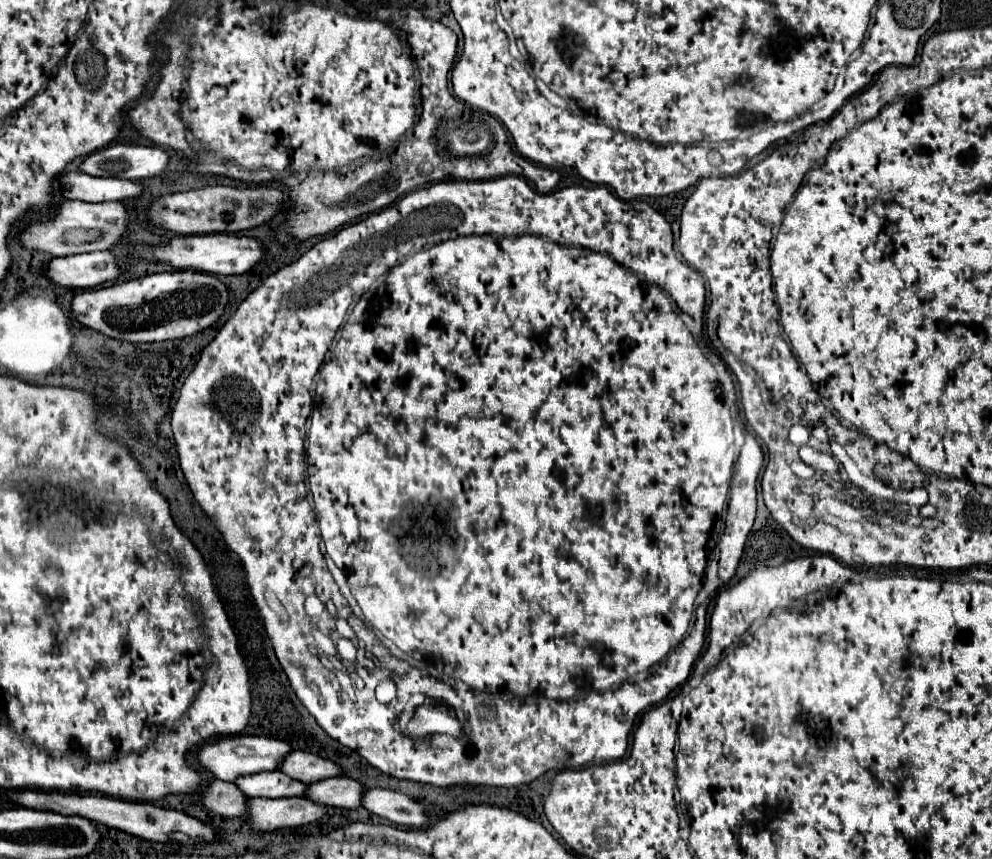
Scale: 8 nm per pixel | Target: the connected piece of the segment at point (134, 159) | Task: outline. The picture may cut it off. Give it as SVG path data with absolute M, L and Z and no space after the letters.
M111 144L89 154L79 172L109 178L125 176L125 180L143 180L161 174L169 164L167 154L155 146L135 146L135 144Z

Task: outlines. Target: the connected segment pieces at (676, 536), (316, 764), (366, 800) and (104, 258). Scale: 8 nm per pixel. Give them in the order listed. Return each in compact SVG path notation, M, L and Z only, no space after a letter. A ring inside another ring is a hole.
M504 176L504 177L499 177L499 178L497 178L497 180L481 180L481 182L457 182L457 180L447 180L447 182L435 182L435 184L431 184L431 186L425 186L425 188L421 188L421 190L415 190L415 192L409 192L409 194L407 194L407 196L403 196L403 198L401 198L401 200L397 200L397 202L395 202L395 204L391 204L391 206L387 206L387 208L383 208L383 210L381 210L381 212L375 212L375 214L371 214L371 216L369 216L369 218L365 218L365 220L361 220L361 222L357 222L357 224L349 224L349 226L345 226L345 228L341 228L341 230L339 230L339 232L337 232L337 234L335 234L335 236L331 236L331 238L325 238L325 240L321 240L321 242L319 242L319 244L315 244L315 246L313 246L313 248L311 248L311 250L309 250L309 252L307 252L307 254L303 254L303 256L301 256L301 258L299 258L299 260L297 260L297 262L293 262L293 264L289 264L289 266L285 266L285 268L281 268L281 270L279 270L279 272L275 272L275 274L271 274L271 276L269 276L269 278L267 278L267 280L265 280L265 282L263 282L263 284L261 284L261 286L259 286L259 288L257 288L257 290L253 290L253 292L251 292L251 294L249 294L249 296L247 296L247 298L245 298L245 300L243 300L243 302L241 302L241 306L239 306L239 308L237 308L237 312L235 312L235 314L233 314L233 316L231 316L231 318L229 318L229 320L227 320L227 322L225 322L225 326L223 326L223 328L221 328L221 330L219 330L219 334L217 334L217 336L215 336L215 340L213 340L213 342L211 342L211 344L207 344L207 346L205 346L205 350L203 350L203 352L201 352L201 358L199 358L199 362L197 362L197 366L195 366L195 368L193 368L193 372L191 372L191 374L189 374L189 376L187 376L187 380L185 380L185 384L183 384L183 388L181 388L181 396L179 396L179 400L177 400L177 404L175 404L175 410L173 410L173 420L171 420L171 426L173 426L173 436L175 436L175 444L177 444L177 452L179 452L179 460L181 460L181 468L183 468L183 472L185 472L185 478L187 478L187 482L189 482L189 488L191 488L191 492L193 492L193 496L195 496L195 500L197 500L197 502L199 502L199 504L201 504L201 508L203 508L203 510L205 510L205 512L207 512L207 514L209 514L209 516L211 516L211 518L213 518L213 522L215 522L215 524L217 524L217 528L219 528L219 530L221 530L221 534L223 534L223 536L225 536L225 542L227 542L227 544L229 544L229 548L231 548L231 550L235 550L235 552L237 552L237 554L239 554L239 556L241 556L241 560L243 560L243 566L245 566L245 572L247 572L247 582L249 582L249 586L251 586L251 594L253 594L253 598L255 598L255 604L257 604L257 608L259 608L259 612L261 612L261 618L263 618L263 622L265 622L265 630L267 630L267 634L269 634L269 638L271 638L271 642L273 642L273 648L275 648L275 654L277 654L277 660L279 660L279 662L281 662L281 666L283 666L283 670L285 670L285 674L287 674L287 678L289 678L289 682L291 682L291 688L293 688L293 690L295 690L295 694L297 694L297 698L299 698L299 700L301 700L301 702L303 702L303 706L305 706L305 708L307 708L307 710L309 710L309 712L311 712L311 716L313 716L313 718L315 718L315 720L317 720L317 722L319 722L319 726L321 726L321 728L323 728L323 730L325 730L325 732L327 732L327 734L329 734L329 736L331 736L331 738L335 738L335 740L337 740L337 742L339 742L339 744L343 744L343 746L347 746L347 748L351 748L351 750L355 750L355 752L357 752L357 754L359 754L359 756L363 756L363 758L365 758L365 760L367 760L367 762L369 762L369 764L371 764L371 766L375 766L375 768L379 768L379 770L381 770L381 772L385 772L385 774L389 774L389 776L393 776L393 778L401 778L401 780L413 780L413 782L421 782L421 784L433 784L433 786L455 786L455 784L483 784L483 786L519 786L519 784L527 784L527 782L533 782L533 780L535 780L535 778L539 778L539 776L543 776L543 774L545 774L545 772L549 772L549 770L569 770L569 768L571 768L571 770L575 770L575 768L579 768L579 766L591 766L591 764L603 764L603 762L609 762L609 760L619 760L619 758L623 758L623 756L625 756L625 752L627 752L627 746L629 746L629 744L627 744L627 742L629 742L629 732L631 732L631 728L633 728L633 722L635 722L635 716L637 716L637 714L639 714L639 712L643 712L643 710L645 710L645 708L649 708L649 706L655 706L655 704L659 704L659 702L661 702L661 700L665 700L665 698L667 698L667 697L668 697L668 696L669 696L669 692L671 692L671 690L675 690L675 688L677 688L677 686L680 686L680 685L682 685L682 684L683 684L683 683L684 683L684 682L685 682L685 681L686 681L686 680L687 680L687 676L689 676L689 672L691 672L691 668L693 668L693 662L695 662L695 660L697 660L697 656L699 656L699 652L701 652L701 648L703 648L703 642L705 642L705 628L707 628L707 619L706 619L706 616L707 616L707 607L708 607L708 604L709 604L709 602L710 602L710 600L711 600L711 598L712 598L712 596L713 596L713 595L715 595L715 594L716 594L716 591L717 591L717 588L720 588L720 587L721 587L721 582L729 582L729 580L731 580L731 578L733 578L733 576L735 576L735 568L737 568L737 564L739 564L739 558L741 558L741 554L743 554L743 546L745 546L745 540L747 540L747 534L749 534L749 530L751 530L751 526L753 526L753 518L755 518L755 517L756 517L756 511L757 511L757 488L756 488L756 485L757 485L757 482L758 482L758 476L759 476L759 470L761 470L761 466L763 466L763 450L761 450L761 444L759 444L759 442L757 442L757 438L755 438L755 436L753 436L753 434L748 434L748 433L749 433L749 432L747 432L747 430L746 430L746 427L745 427L745 424L744 424L744 422L743 422L743 421L742 421L742 420L741 420L741 419L740 419L740 417L739 417L739 408L738 408L738 405L737 405L737 402L725 402L725 397L726 397L726 398L727 398L727 397L728 397L728 395L731 395L731 394L732 394L732 393L735 393L735 389L734 389L734 384L733 384L733 380L732 380L732 378L731 378L731 375L730 375L730 373L729 373L729 371L728 371L728 369L727 369L727 367L726 367L726 365L725 365L725 364L724 364L724 362L723 362L723 360L721 360L721 358L720 358L720 356L719 356L719 355L718 355L718 354L717 354L717 353L716 353L716 352L715 352L715 351L714 351L714 350L713 350L713 349L712 349L712 348L710 348L710 347L709 347L709 346L708 346L708 345L707 345L707 344L703 344L703 340L702 340L702 339L701 339L701 322L703 322L703 310L705 310L705 286L703 286L703 278L701 278L701 274L699 274L699 272L697 272L697 270L693 270L693 268L691 268L691 266L687 266L687 264L683 264L683 262L681 262L681 260L677 260L677 256L675 256L675 250L673 250L673 232L671 232L671 226L669 226L669 222L667 222L667 220L666 220L666 219L665 219L665 218L663 218L663 216L661 216L661 214L659 214L659 212L657 212L657 210L653 210L653 208L651 208L651 206L649 206L649 204L645 204L645 202L641 202L641 200L635 200L635 202L625 202L625 200L617 200L617 196L615 196L615 194L613 194L613 192L611 192L611 190L609 190L609 188L607 188L607 186L593 186L593 188L583 188L583 186L571 186L571 188L561 188L561 190L557 190L557 192L549 192L549 194L539 194L539 192L535 192L535 190L533 190L533 188L531 188L531 186L529 186L529 184L527 184L527 182L525 182L525 180L523 180L523 177L521 177L521 176ZM439 226L453 226L453 228L451 228L451 232L445 232L445 230L443 230L443 232L441 232L441 230L423 230L423 228L439 228ZM635 272L637 272L637 274L643 274L643 276L645 276L645 278L647 278L647 280L649 280L649 282L651 282L651 284L645 284L645 280L641 280L641 278L639 278L639 276L637 276L637 274L635 274ZM689 316L691 316L691 318L693 318L693 322L695 322L695 330L694 330L694 327L687 327L687 326L685 326L685 324L683 324L683 319L684 319L684 317L686 317L686 318L689 318ZM317 372L319 372L319 378L317 378L317 384L315 384L315 400L313 400L313 398L312 398L312 408L313 408L313 416L311 416L311 419L309 419L309 418L310 418L310 416L309 416L309 412L311 412L311 413L312 413L312 408L311 408L311 397L312 397L312 393L311 393L311 390L312 390L312 387L311 387L311 380L313 380L313 376L315 376L315 374L317 374ZM245 412L249 412L249 432L245 432ZM722 532L723 532L723 536L721 536L721 544L719 544L719 546L721 546L721 558L719 558L719 578L718 578L718 575L716 575L716 574L715 574L715 575L711 575L711 574L714 574L714 573L709 573L709 571L708 571L708 567L709 567L709 553L710 553L710 552L711 552L711 536L720 536L720 535L721 535L721 534L722 534ZM699 591L700 591L700 592L702 592L702 591L706 591L706 593L707 593L707 596L708 596L708 598L707 598L707 600L708 600L708 602L706 602L706 603L704 603L704 604L702 604L702 605L701 605L701 606L699 606L699 607L698 607L698 608L697 608L697 609L696 609L696 621L689 621L689 620L691 620L691 614L693 614L693 609L694 609L694 607L695 607L695 606L696 606L696 603L695 603L695 598L697 598L697 594L699 594ZM327 600L334 600L334 603L339 603L339 604L340 604L340 606L338 606L338 615L337 615L337 617L336 617L336 618L335 618L335 624L336 624L336 629L337 629L337 633L338 633L338 635L340 635L340 637L343 637L343 638L350 638L350 630L352 630L352 632L353 632L353 633L352 633L352 634L353 634L353 635L354 635L354 637L357 637L357 638L358 638L358 640L359 640L359 643L360 643L360 644L361 644L361 643L362 643L362 644L363 644L363 645L364 645L364 646L365 646L365 648L366 648L366 651L369 651L369 652L371 652L371 653L372 653L372 654L373 654L373 655L374 655L374 659L378 659L378 660L379 660L379 661L380 661L380 663L381 663L381 664L382 664L382 668L379 668L379 669L381 669L381 670L386 670L386 671L388 671L388 672L389 672L389 676L387 676L387 678L386 678L386 679L388 679L388 678L390 678L390 679L393 679L393 680L394 680L394 681L395 681L395 682L396 682L396 685L397 685L397 692L396 692L396 698L395 698L395 700L393 700L393 702L391 702L391 704L390 704L390 703L389 703L389 704L379 704L379 702L377 702L377 700L369 700L369 696L365 696L365 694L356 694L356 692L359 692L359 693L361 693L361 692L362 692L362 691L359 691L359 690L358 690L358 689L357 689L357 687L356 687L356 688L355 688L355 691L354 691L354 692L355 692L355 694L353 694L353 692L349 692L349 690L347 690L347 688L345 688L345 686L341 686L341 682L339 682L339 680L337 680L337 674L335 674L335 672L333 672L333 668L329 668L329 664L325 664L325 662L323 662L323 660L321 660L321 656L319 656L319 654L317 654L317 652L315 652L315 648L313 648L313 636L311 636L311 622L317 622L317 627L316 627L316 628L318 628L318 614L320 614L320 612L323 612L323 611L324 611L324 609L325 609L325 608L326 608L326 606L325 606L325 603L327 603ZM277 608L281 608L281 610L283 610L283 612L281 612L281 614L277 614ZM421 694L425 694L425 696L431 696L431 698L437 698L437 700L441 700L441 702L445 702L445 704L447 704L447 706L449 706L449 708L461 708L461 710L463 710L463 712L465 712L465 714L467 714L467 724L465 724L465 726L467 726L467 732L469 732L469 734L467 734L467 742L469 742L469 744L465 744L465 738L455 738L455 736L451 736L451 735L448 735L448 734L429 734L429 736L425 736L425 738L417 738L417 740L411 740L411 738L409 738L409 737L404 737L404 736L403 736L403 734L401 734L401 732L399 732L399 728L397 728L397 716L399 716L399 712L403 712L403 711L404 711L404 710L405 710L405 705L406 705L406 704L415 704L415 705L414 705L414 714L416 714L416 712L417 712L417 709L418 709L418 707L419 707L419 706L420 706L420 704L419 704L419 703L411 703L411 702L412 702L412 700L413 700L413 699L416 699L416 698L418 698L418 695L421 695Z
M289 752L289 756L281 760L281 766L277 766L277 770L305 784L331 776L341 776L341 768L337 764L309 752Z
M369 788L361 796L361 806L367 812L387 818L389 822L395 822L399 826L409 826L409 828L415 826L417 828L417 826L427 824L425 808L419 802L411 800L409 796L393 792L393 790Z
M93 252L53 258L49 260L45 274L59 286L93 288L115 280L119 276L119 268L111 252Z

